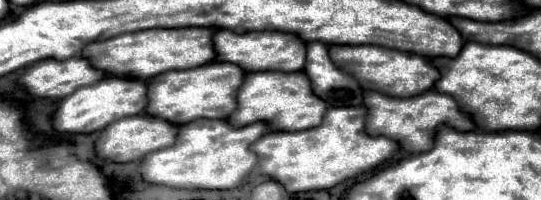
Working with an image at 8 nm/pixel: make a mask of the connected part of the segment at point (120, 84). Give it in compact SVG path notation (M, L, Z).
M105 77L95 85L81 87L73 95L59 103L53 127L61 133L93 133L107 127L119 117L139 115L147 109L147 85L145 81L131 81L125 77Z

